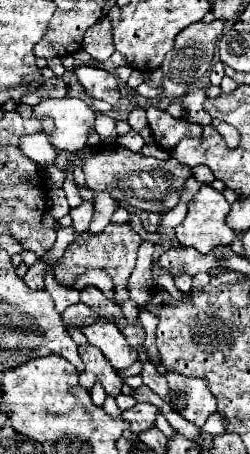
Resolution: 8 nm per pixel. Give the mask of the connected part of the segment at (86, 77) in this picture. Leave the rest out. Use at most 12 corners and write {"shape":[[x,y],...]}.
{"shape":[[94,66],[74,70],[84,90],[112,106],[122,92],[118,78]]}

